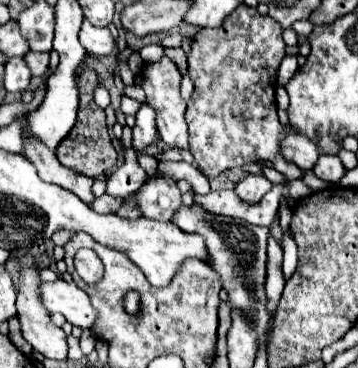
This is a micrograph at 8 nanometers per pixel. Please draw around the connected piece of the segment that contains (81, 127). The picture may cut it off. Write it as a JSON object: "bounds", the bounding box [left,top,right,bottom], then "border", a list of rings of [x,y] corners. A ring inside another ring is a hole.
{"bounds":[56,65,116,177],"border":[[[82,65],[82,71],[78,75],[78,95],[80,95],[80,105],[78,105],[78,117],[76,117],[76,125],[74,129],[60,141],[58,149],[56,149],[56,157],[62,165],[74,169],[76,173],[82,173],[86,177],[100,177],[102,173],[106,173],[110,167],[114,167],[116,163],[116,149],[112,147],[112,141],[108,137],[108,129],[106,129],[106,115],[104,111],[94,103],[92,99],[92,91],[96,87],[98,75],[90,65]]]}

